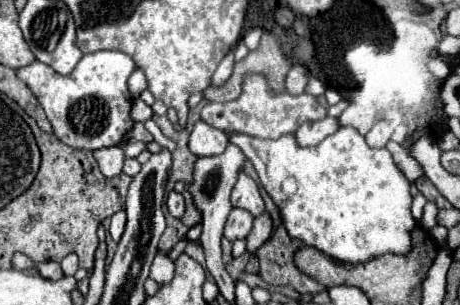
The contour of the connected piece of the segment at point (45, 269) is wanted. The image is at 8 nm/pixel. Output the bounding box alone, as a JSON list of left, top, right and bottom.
[33,261,63,279]

